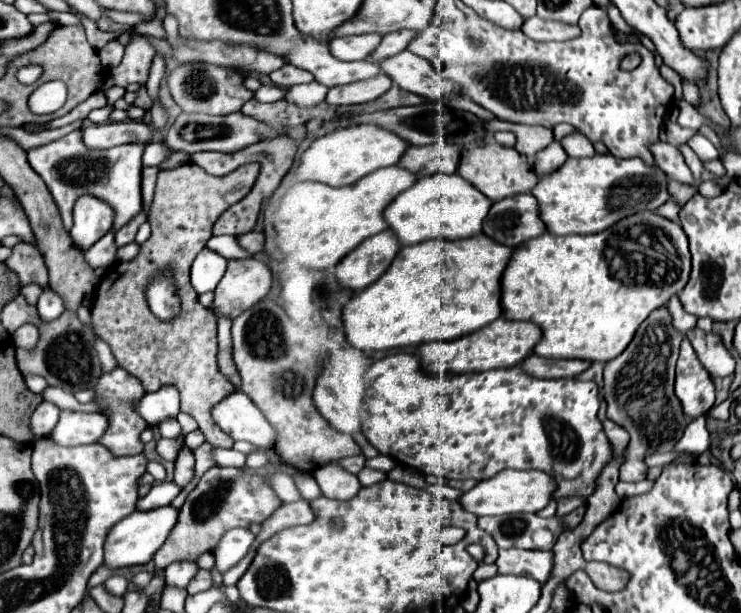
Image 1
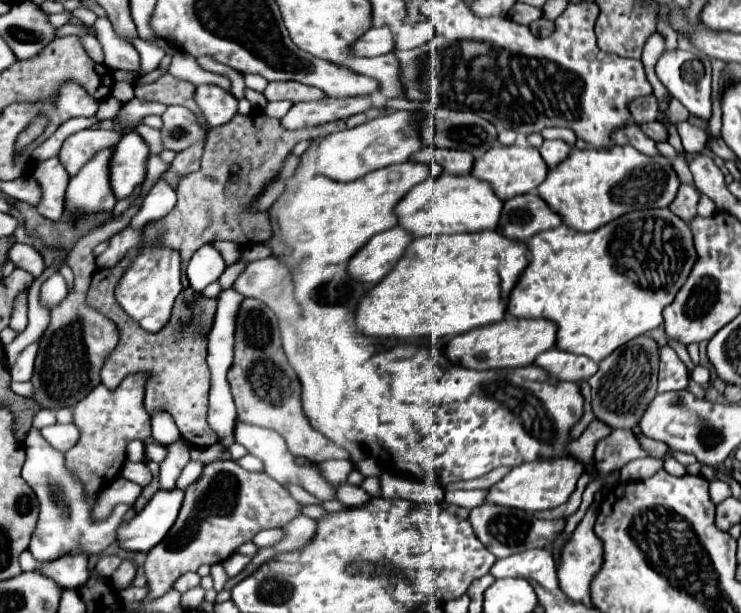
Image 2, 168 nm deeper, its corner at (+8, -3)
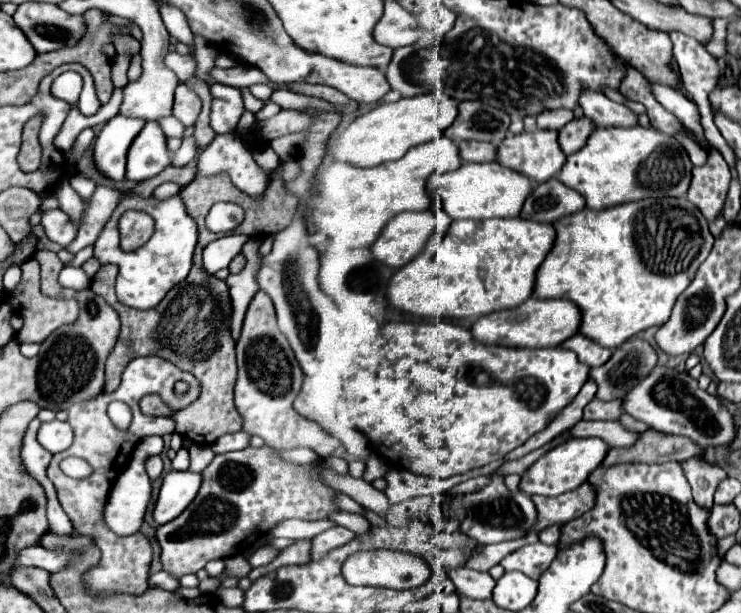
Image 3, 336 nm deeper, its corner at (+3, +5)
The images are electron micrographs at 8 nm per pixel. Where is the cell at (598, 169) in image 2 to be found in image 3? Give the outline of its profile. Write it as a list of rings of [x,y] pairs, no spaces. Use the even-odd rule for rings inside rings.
[[[595,128],[593,134],[589,136],[587,144],[577,150],[575,154],[567,156],[567,162],[563,164],[561,172],[557,174],[557,178],[573,188],[575,192],[579,192],[585,198],[587,208],[591,210],[605,210],[617,204],[625,204],[625,202],[633,202],[633,200],[643,200],[643,198],[663,198],[663,196],[673,196],[673,198],[681,198],[685,196],[687,188],[689,188],[689,180],[691,180],[691,160],[687,156],[687,152],[681,148],[681,144],[655,130],[655,128]]]

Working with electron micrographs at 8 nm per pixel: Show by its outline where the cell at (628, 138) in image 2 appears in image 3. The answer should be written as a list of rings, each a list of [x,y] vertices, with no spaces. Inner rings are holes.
[[[585,90],[581,96],[581,108],[583,108],[585,116],[591,118],[593,124],[599,128],[639,126],[637,114],[633,110],[629,110],[625,104],[611,102],[603,92]]]

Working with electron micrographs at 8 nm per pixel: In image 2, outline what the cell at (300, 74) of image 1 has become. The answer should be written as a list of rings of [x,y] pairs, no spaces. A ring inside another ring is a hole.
[[[270,82],[264,90],[264,96],[268,102],[274,100],[290,100],[296,102],[308,102],[308,100],[322,100],[326,94],[314,86],[306,86],[300,82]]]

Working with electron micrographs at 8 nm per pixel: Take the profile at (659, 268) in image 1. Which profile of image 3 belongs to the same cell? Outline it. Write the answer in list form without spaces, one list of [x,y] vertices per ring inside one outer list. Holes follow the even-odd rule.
[[[669,198],[663,200],[641,200],[641,202],[631,202],[631,204],[621,204],[615,208],[607,208],[603,212],[591,212],[589,208],[583,208],[579,212],[575,212],[573,216],[563,216],[563,220],[553,222],[555,228],[555,244],[551,248],[551,252],[547,254],[547,258],[543,260],[543,264],[537,270],[537,280],[535,280],[535,290],[533,296],[541,298],[541,300],[551,300],[551,298],[563,298],[563,300],[571,300],[573,304],[577,304],[581,308],[581,326],[579,332],[587,338],[591,338],[593,342],[597,342],[603,348],[617,348],[619,344],[623,344],[627,338],[635,336],[641,330],[647,330],[651,326],[661,326],[667,322],[667,318],[671,316],[671,308],[675,304],[675,300],[679,298],[679,294],[691,284],[697,268],[701,266],[701,262],[709,256],[711,248],[713,248],[713,234],[707,228],[707,220],[703,218],[703,214],[687,200],[687,198],[671,198],[671,208],[669,208]]]

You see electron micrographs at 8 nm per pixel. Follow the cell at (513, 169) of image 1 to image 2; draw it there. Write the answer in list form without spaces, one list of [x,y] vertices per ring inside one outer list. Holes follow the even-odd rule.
[[[514,144],[514,146],[494,146],[486,152],[486,156],[482,156],[474,162],[474,170],[470,174],[480,178],[480,180],[494,184],[492,186],[494,192],[502,200],[508,200],[508,198],[514,198],[514,196],[520,196],[520,194],[526,194],[526,192],[538,188],[546,180],[548,166],[542,160],[538,148],[518,146],[518,144]]]

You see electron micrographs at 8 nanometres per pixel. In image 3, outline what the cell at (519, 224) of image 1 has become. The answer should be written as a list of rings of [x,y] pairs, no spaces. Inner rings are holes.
[[[551,178],[543,184],[537,184],[537,188],[533,188],[533,192],[527,196],[523,204],[519,218],[549,224],[581,208],[585,208],[583,196],[563,186],[557,178]]]

